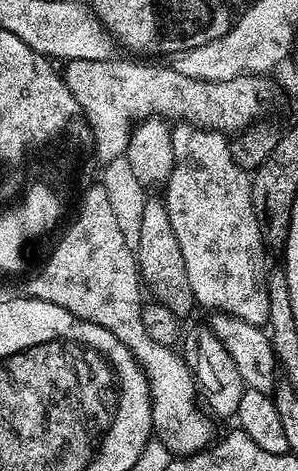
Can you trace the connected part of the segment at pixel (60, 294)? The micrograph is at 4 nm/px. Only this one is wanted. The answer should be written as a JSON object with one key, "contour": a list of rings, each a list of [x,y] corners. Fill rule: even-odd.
{"contour":[[[95,183],[87,193],[85,190],[81,194],[74,222],[68,227],[68,231],[56,247],[56,251],[52,253],[52,259],[48,259],[47,273],[42,277],[36,276],[36,279],[32,279],[28,293],[29,296],[41,301],[56,303],[60,307],[64,307],[64,311],[104,327],[104,331],[112,331],[112,335],[116,335],[116,339],[120,339],[120,343],[124,343],[124,347],[128,347],[128,351],[132,351],[132,355],[137,359],[139,367],[145,371],[150,384],[153,436],[165,443],[170,448],[171,454],[199,453],[215,440],[215,422],[203,412],[196,400],[194,372],[187,365],[185,356],[177,348],[169,349],[156,343],[144,327],[142,322],[143,277],[138,270],[138,260],[135,254],[128,249],[127,241],[124,239],[118,213],[113,210],[113,205],[109,201],[109,191],[103,184]]]}

